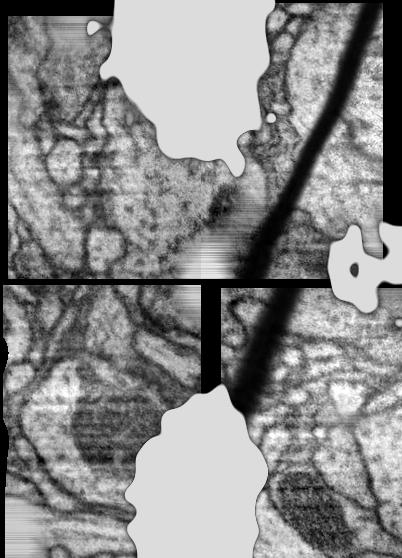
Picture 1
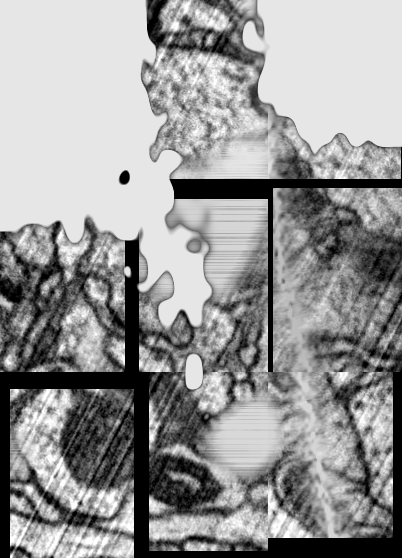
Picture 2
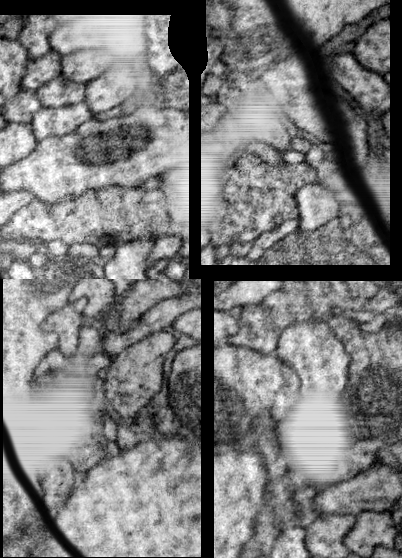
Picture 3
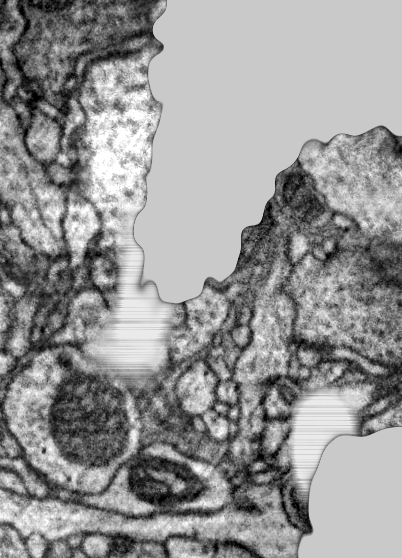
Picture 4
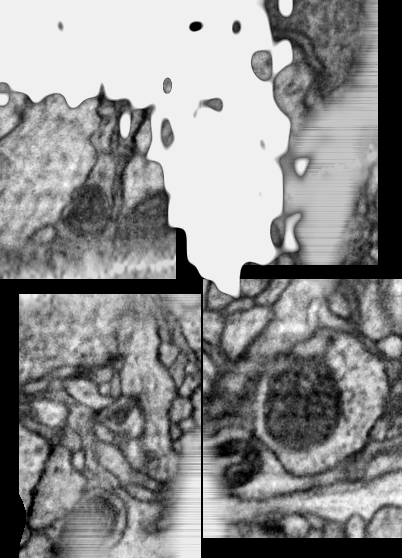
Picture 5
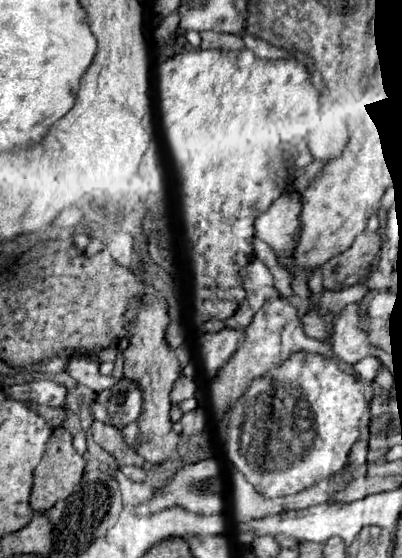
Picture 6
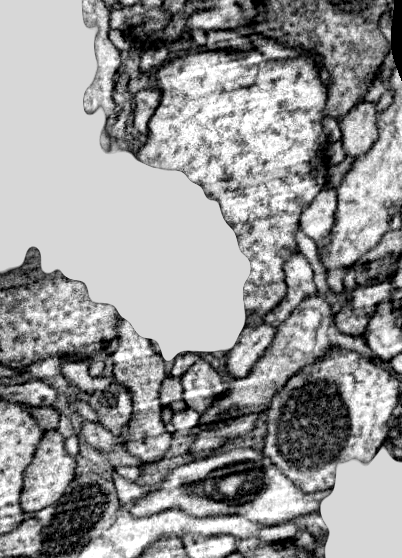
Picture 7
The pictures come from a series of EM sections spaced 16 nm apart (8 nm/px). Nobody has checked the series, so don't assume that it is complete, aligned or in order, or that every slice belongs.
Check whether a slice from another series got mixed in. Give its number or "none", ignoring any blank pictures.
3

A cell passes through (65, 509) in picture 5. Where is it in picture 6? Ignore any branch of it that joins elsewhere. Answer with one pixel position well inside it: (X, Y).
(61, 467)

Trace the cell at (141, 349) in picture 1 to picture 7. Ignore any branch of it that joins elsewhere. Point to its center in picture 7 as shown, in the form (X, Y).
(248, 344)

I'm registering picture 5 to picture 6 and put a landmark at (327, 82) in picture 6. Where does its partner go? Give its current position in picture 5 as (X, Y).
(322, 61)

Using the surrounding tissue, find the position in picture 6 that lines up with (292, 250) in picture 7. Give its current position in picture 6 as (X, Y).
(247, 256)

